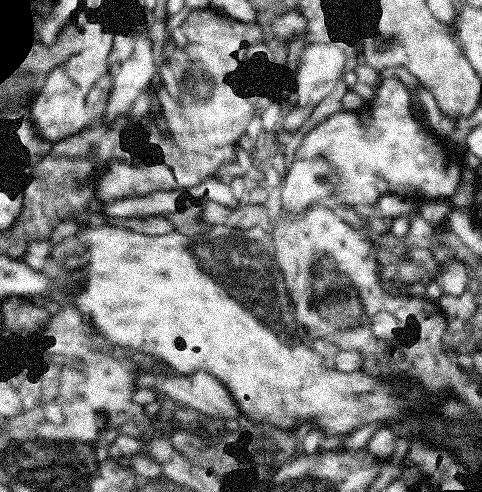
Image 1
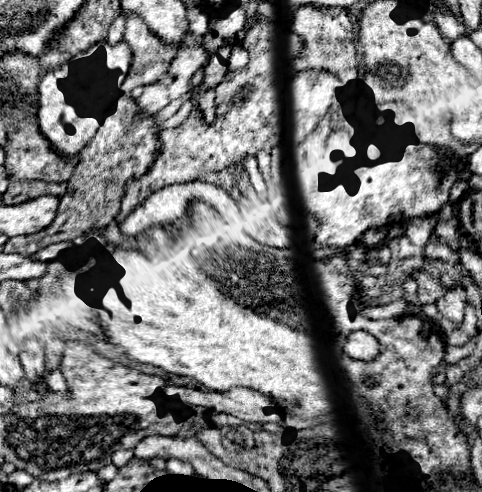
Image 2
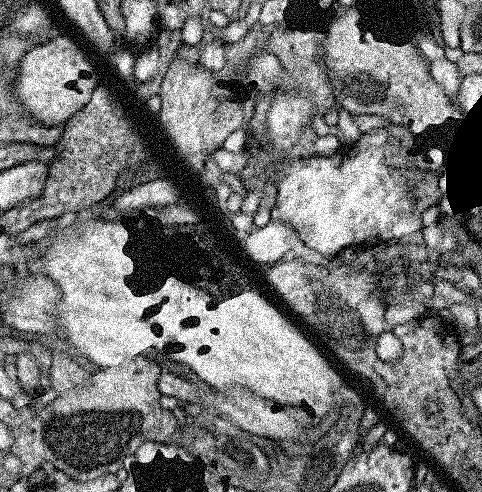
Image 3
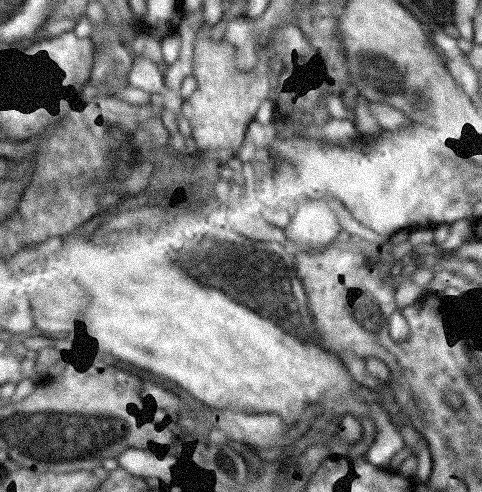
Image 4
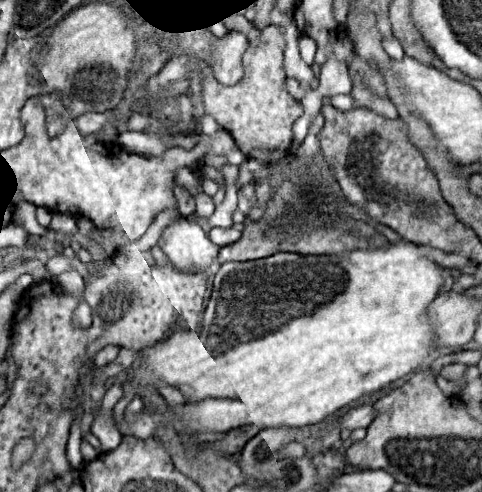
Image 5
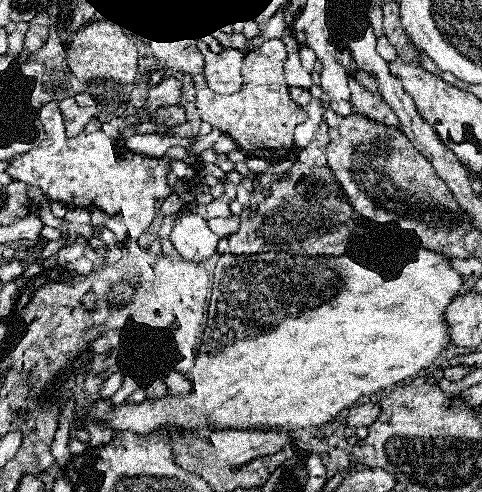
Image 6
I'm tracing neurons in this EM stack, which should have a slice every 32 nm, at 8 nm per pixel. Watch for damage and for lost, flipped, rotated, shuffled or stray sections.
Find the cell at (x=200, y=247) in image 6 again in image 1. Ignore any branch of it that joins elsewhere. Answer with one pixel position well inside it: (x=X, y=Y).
(x=305, y=179)

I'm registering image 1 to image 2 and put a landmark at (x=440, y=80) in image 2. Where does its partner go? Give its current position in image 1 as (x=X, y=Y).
(x=422, y=40)

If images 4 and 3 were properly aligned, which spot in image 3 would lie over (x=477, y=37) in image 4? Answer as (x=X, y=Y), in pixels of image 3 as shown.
(x=465, y=46)

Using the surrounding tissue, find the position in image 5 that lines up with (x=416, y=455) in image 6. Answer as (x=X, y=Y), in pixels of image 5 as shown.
(x=419, y=455)

